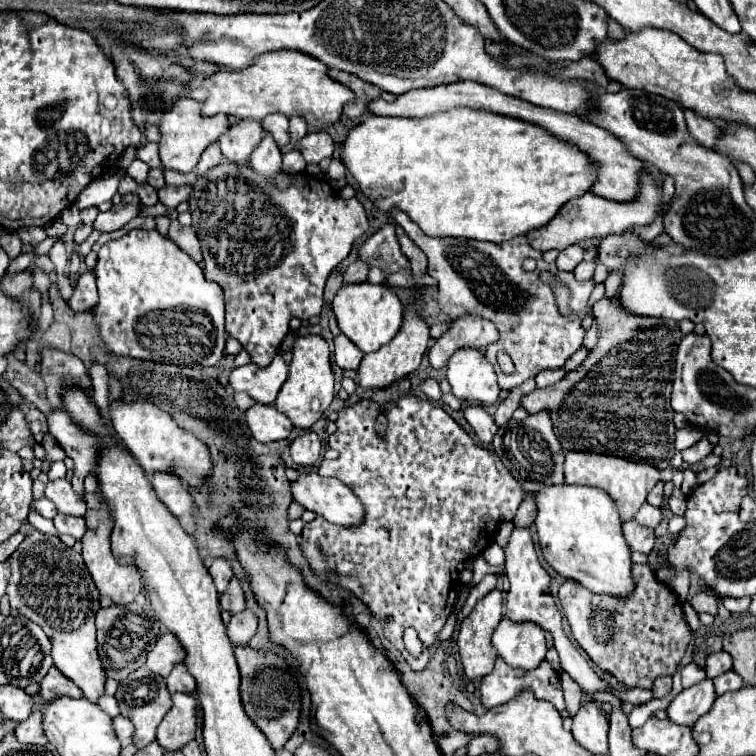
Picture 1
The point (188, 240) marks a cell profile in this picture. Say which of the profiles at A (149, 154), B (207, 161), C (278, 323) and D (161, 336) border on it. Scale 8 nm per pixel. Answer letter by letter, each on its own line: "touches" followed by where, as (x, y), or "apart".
A: apart
B: apart
C: touches (199, 242)
D: touches (182, 249)

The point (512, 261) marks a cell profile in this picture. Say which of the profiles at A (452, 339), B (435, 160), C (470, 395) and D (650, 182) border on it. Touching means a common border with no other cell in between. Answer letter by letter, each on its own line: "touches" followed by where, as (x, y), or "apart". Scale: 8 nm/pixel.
A: touches (484, 318)
B: touches (449, 236)
C: touches (493, 369)
D: touches (531, 246)

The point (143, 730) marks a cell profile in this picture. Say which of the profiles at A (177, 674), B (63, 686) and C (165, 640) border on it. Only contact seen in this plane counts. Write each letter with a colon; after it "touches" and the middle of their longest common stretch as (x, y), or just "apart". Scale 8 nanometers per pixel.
A: touches (167, 687)
B: apart
C: touches (155, 673)

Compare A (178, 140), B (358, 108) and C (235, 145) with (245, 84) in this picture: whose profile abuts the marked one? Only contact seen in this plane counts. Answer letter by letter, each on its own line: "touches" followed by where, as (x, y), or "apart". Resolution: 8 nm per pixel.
A: touches (213, 114)
B: touches (343, 85)
C: touches (249, 118)

